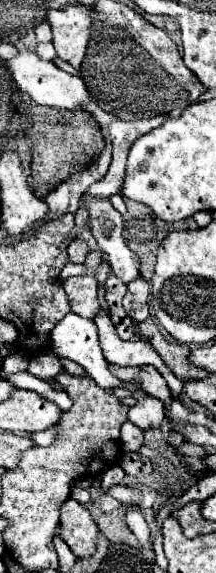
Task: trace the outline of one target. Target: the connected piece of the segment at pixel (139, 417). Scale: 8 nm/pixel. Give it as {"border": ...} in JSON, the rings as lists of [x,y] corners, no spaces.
{"border":[[[147,397],[129,409],[129,421],[139,429],[155,429],[163,423],[163,403],[155,397]]]}

